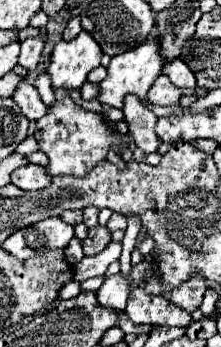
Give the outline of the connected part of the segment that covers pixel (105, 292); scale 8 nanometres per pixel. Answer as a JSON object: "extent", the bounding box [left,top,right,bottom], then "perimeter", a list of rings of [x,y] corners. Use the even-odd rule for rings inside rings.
{"extent":[96,256,150,312],"perimeter":[[[146,256],[138,266],[134,266],[132,268],[132,280],[126,280],[120,274],[106,278],[106,282],[102,284],[102,288],[96,292],[98,304],[104,306],[104,308],[118,310],[118,312],[124,310],[132,286],[136,286],[136,284],[142,282],[142,274],[144,274],[144,270],[146,270],[148,264],[150,264],[150,256]]]}

